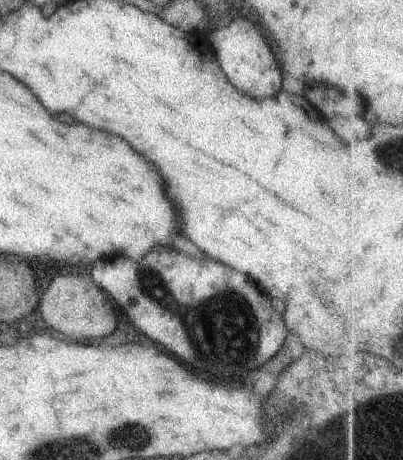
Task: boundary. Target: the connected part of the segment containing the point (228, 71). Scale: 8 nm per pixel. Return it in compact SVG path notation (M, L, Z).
M238 16L227 26L219 27L219 30L206 34L209 46L215 54L215 60L219 68L223 70L225 78L235 86L239 92L251 96L251 98L269 98L279 92L281 86L281 68L277 68L274 54L269 52L269 46L265 44L261 32L253 26L245 17Z

